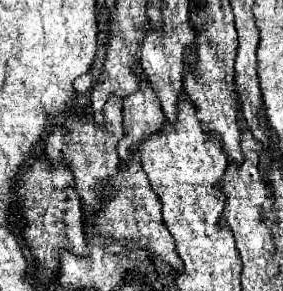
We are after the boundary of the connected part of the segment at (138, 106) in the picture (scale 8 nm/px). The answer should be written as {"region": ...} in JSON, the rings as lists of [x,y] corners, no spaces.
{"region":[[[135,64],[133,72],[139,78],[139,90],[129,94],[127,98],[123,98],[125,138],[121,140],[121,146],[125,146],[129,152],[139,150],[141,140],[145,136],[159,132],[159,128],[165,124],[165,116],[163,116],[159,98],[153,92],[143,68],[139,64]]]}

